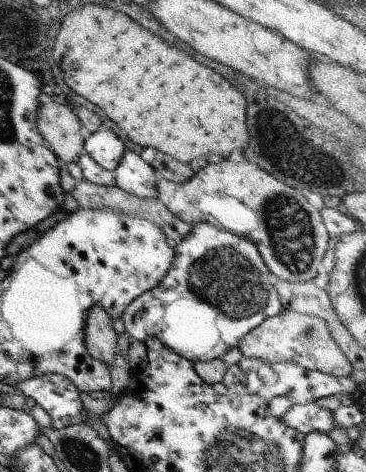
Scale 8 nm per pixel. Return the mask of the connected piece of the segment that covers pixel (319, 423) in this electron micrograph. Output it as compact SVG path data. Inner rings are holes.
M315 402L295 404L291 406L280 418L286 426L305 435L312 431L331 431L336 427L332 411L319 407Z

